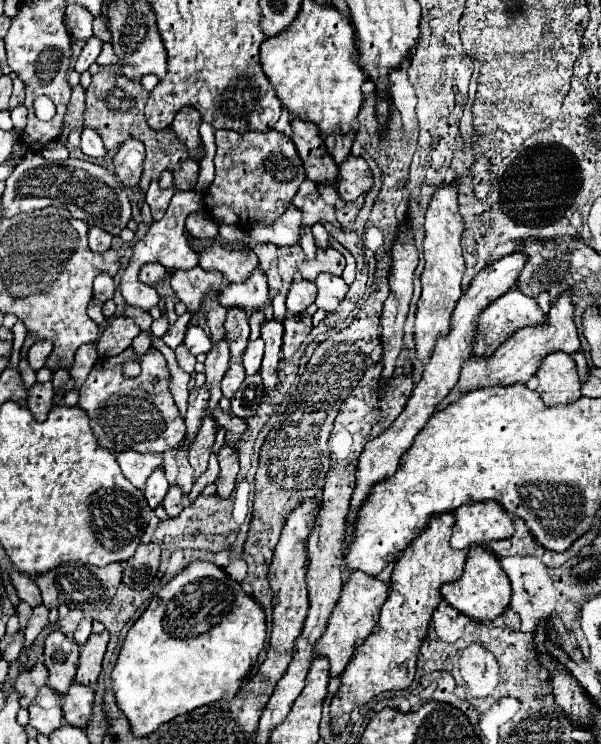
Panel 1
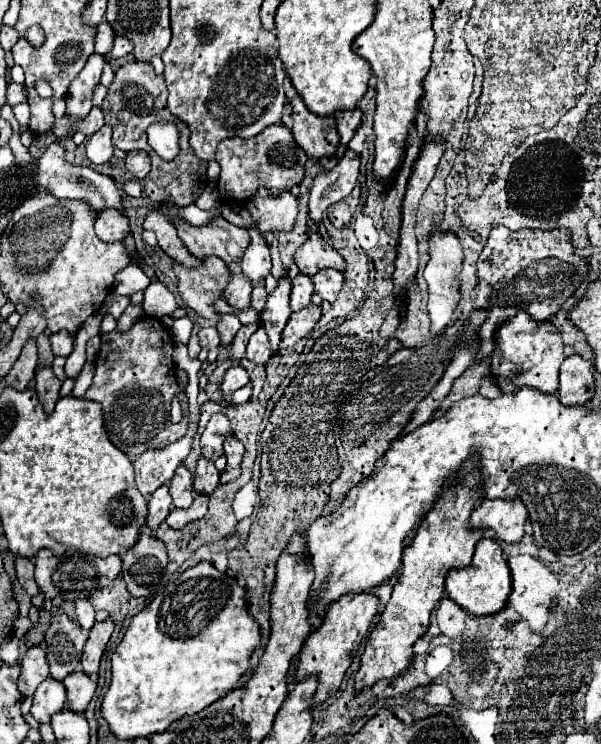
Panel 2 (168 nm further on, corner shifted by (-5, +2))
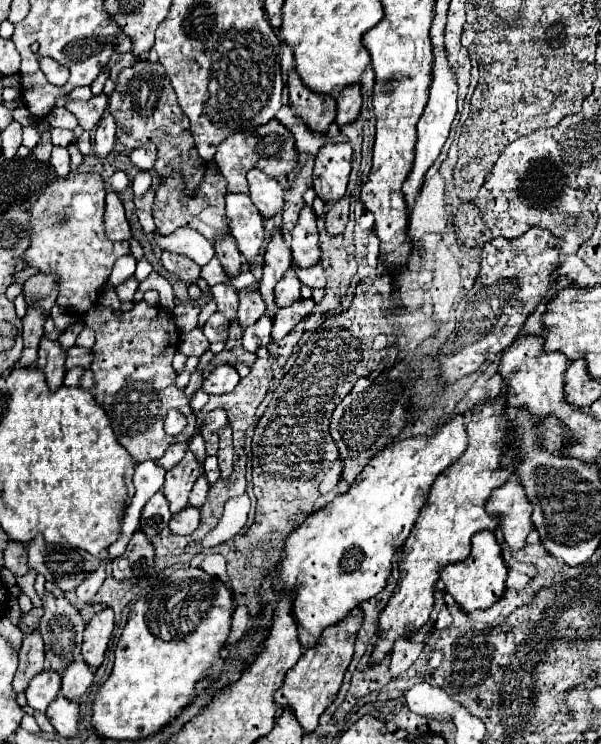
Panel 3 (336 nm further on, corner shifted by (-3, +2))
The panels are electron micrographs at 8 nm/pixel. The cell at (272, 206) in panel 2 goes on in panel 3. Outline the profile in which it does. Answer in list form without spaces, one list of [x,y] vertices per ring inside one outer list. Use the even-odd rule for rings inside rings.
[[[254,168],[246,174],[246,180],[250,186],[250,198],[264,218],[272,218],[282,212],[284,190],[272,176]]]

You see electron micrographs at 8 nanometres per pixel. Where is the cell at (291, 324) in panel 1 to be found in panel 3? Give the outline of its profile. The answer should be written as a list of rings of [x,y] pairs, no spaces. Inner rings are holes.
[[[298,300],[292,306],[286,308],[278,308],[274,314],[274,324],[272,324],[272,340],[280,340],[284,338],[302,318],[306,318],[310,314],[310,310],[314,308],[314,300]]]

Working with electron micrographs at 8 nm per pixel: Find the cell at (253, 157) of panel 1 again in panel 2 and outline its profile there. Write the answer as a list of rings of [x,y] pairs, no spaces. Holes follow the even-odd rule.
[[[274,124],[250,140],[236,138],[236,136],[226,138],[218,146],[216,160],[220,164],[218,190],[220,190],[222,202],[244,204],[246,200],[252,198],[252,194],[258,192],[260,186],[268,188],[268,194],[278,196],[282,192],[288,192],[292,186],[300,184],[304,178],[304,164],[308,156],[296,144],[296,140],[292,138],[292,132],[286,126]]]

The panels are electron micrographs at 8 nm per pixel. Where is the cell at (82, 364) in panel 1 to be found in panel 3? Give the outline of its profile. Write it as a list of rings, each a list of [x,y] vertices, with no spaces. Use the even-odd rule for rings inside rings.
[[[84,328],[78,338],[76,338],[76,346],[82,346],[82,348],[92,348],[94,346],[94,330],[92,328]]]

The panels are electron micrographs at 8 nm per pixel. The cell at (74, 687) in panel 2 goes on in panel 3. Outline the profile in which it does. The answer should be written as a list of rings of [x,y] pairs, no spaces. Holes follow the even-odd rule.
[[[72,662],[62,674],[60,694],[70,700],[78,700],[92,684],[92,672],[86,662]]]

